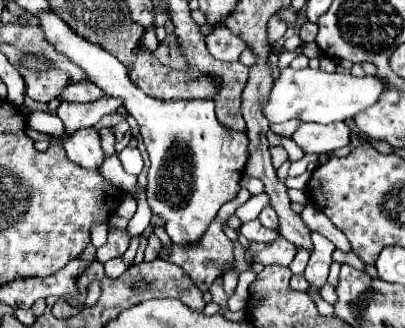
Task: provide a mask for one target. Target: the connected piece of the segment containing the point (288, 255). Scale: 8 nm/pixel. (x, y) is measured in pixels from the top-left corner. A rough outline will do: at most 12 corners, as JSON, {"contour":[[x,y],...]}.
{"contour":[[283,237],[251,243],[255,263],[287,267],[297,247]]}

